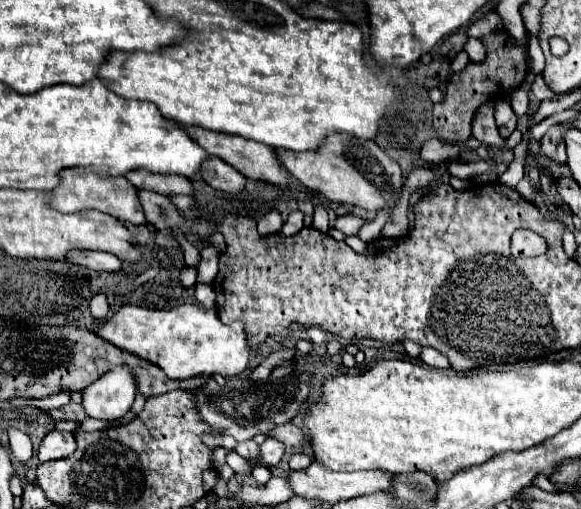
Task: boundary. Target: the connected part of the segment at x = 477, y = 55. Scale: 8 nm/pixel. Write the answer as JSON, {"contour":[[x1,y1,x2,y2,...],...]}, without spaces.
{"contour":[[469,38,464,46,465,52,468,54,470,61,480,62,484,60,486,51,483,43,478,38]]}

